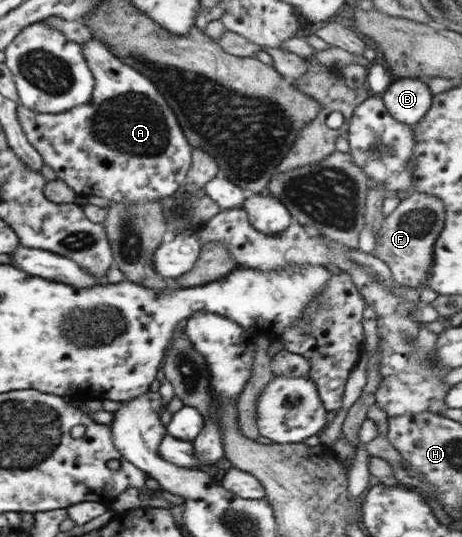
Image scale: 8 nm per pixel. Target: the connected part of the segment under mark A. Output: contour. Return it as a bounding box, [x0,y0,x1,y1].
[17,39,193,203]

